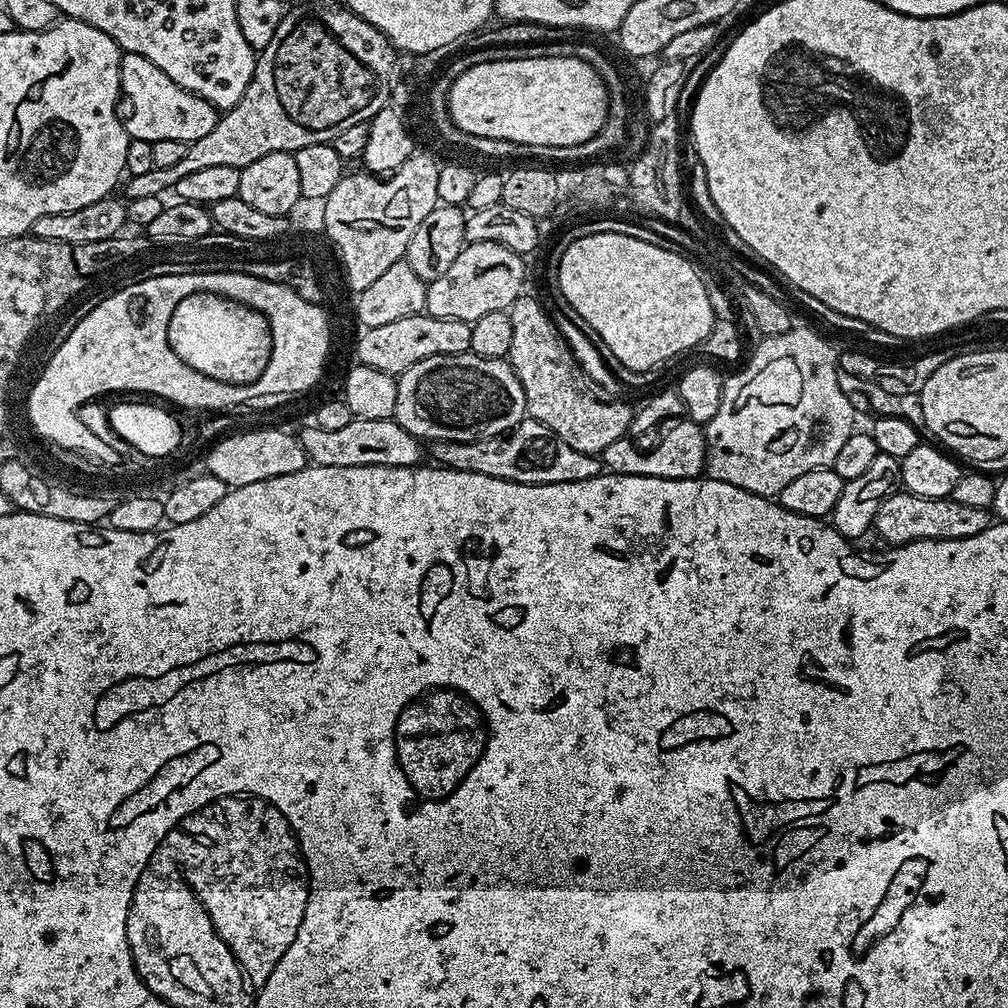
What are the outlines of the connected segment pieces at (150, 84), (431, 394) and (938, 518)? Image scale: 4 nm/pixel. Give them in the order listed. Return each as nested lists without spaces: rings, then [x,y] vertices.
[[[124,52],[121,55],[120,90],[123,103],[128,103],[128,116],[123,117],[124,129],[134,140],[174,138],[174,142],[190,145],[210,134],[218,119],[218,110],[213,104],[166,78],[166,74],[162,74],[150,58],[142,58],[142,54]]]
[[[472,351],[422,358],[422,362],[414,362],[414,366],[400,373],[396,385],[398,386],[398,406],[394,418],[411,436],[421,442],[437,440],[474,442],[491,436],[504,436],[520,425],[528,410],[522,382],[518,382],[507,359],[482,358]]]
[[[897,490],[881,502],[875,518],[874,532],[888,546],[909,544],[915,540],[957,540],[974,538],[994,523],[994,516],[987,508],[966,506],[949,497],[924,498],[905,490]]]

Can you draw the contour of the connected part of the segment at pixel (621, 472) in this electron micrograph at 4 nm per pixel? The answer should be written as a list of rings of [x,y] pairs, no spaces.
[[[673,418],[663,425],[656,438],[653,448],[639,448],[636,445],[639,443],[628,436],[618,438],[618,442],[610,442],[602,454],[603,467],[617,476],[653,476],[667,480],[695,480],[705,471],[708,445],[704,443],[701,425],[687,418]]]

